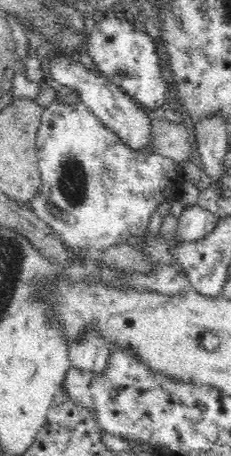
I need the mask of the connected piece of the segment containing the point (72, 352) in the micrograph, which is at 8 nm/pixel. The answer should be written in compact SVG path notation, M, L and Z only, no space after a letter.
M96 330L81 334L77 342L68 344L70 365L81 370L89 370L95 375L102 375L110 355L107 340Z

